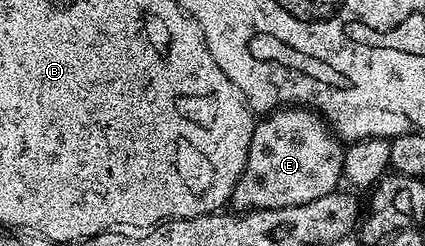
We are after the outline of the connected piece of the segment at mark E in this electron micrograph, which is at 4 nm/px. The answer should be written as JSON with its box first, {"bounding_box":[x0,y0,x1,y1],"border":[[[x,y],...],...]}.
{"bounding_box":[229,105,344,212],"border":[[[288,105],[280,107],[277,111],[264,114],[253,129],[249,157],[245,161],[245,169],[229,200],[230,206],[235,206],[232,208],[236,212],[240,212],[305,205],[309,201],[317,201],[317,197],[325,197],[340,186],[343,179],[344,150],[344,144],[327,126],[327,120],[306,107]]]}

